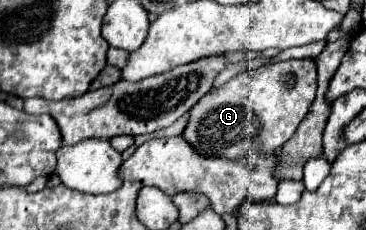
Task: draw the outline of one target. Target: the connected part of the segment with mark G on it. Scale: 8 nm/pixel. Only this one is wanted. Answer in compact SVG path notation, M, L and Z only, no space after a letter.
M290 59L278 61L256 71L244 71L232 77L222 87L210 91L188 111L188 125L182 137L198 151L202 157L220 157L238 161L248 153L256 151L262 155L274 155L298 129L306 117L316 95L316 63L312 59Z

